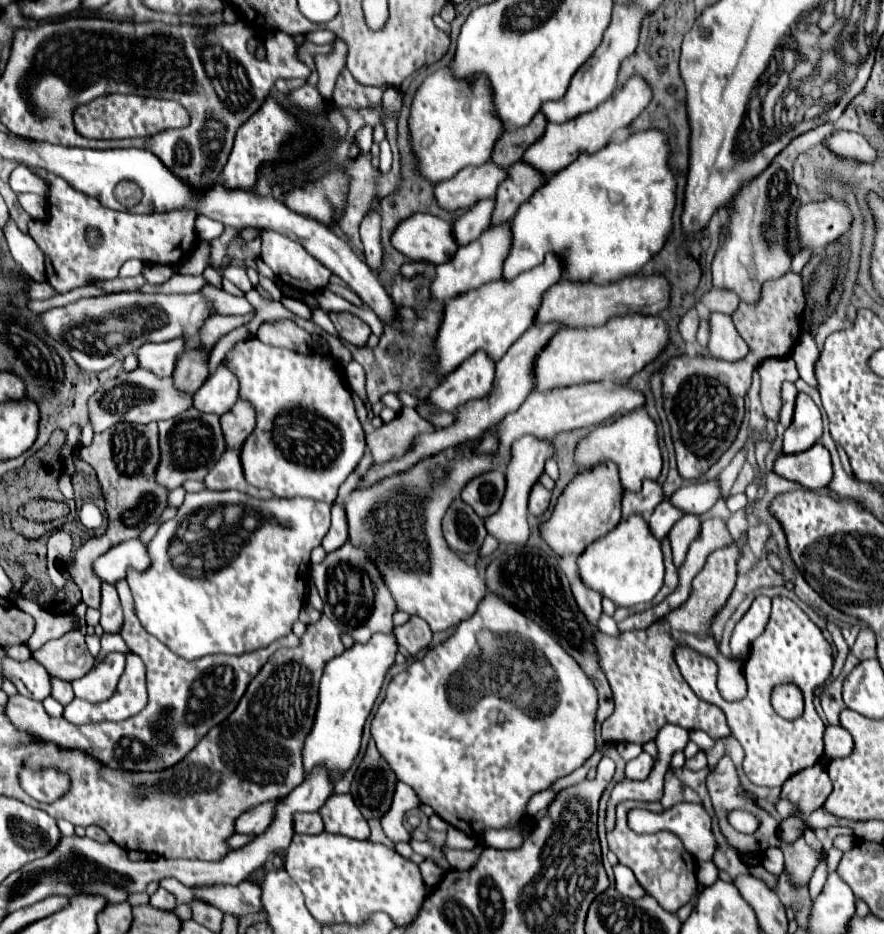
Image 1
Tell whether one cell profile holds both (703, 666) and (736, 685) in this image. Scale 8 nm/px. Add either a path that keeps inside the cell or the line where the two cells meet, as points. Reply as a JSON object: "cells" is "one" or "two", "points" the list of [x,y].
{"cells":"two","points":[[717,684],[719,676],[717,663],[711,660],[711,658],[695,652],[692,648],[684,647]]}

